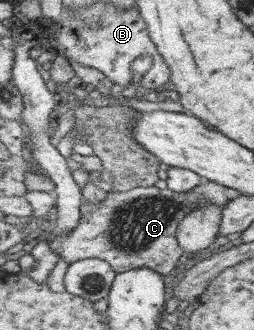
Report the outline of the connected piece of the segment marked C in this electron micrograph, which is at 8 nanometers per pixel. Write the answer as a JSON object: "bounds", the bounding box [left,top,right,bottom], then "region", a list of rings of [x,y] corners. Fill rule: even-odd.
{"bounds":[47,180,235,281],"region":[[[208,180],[189,192],[173,192],[155,186],[112,191],[99,204],[82,205],[82,218],[72,232],[61,232],[57,229],[57,220],[51,218],[47,244],[50,251],[69,265],[79,260],[101,259],[107,260],[119,275],[137,268],[151,268],[170,281],[177,262],[186,257],[177,237],[180,223],[205,200],[225,207],[231,201],[229,192],[235,192],[235,188],[229,190],[223,184]]]}

